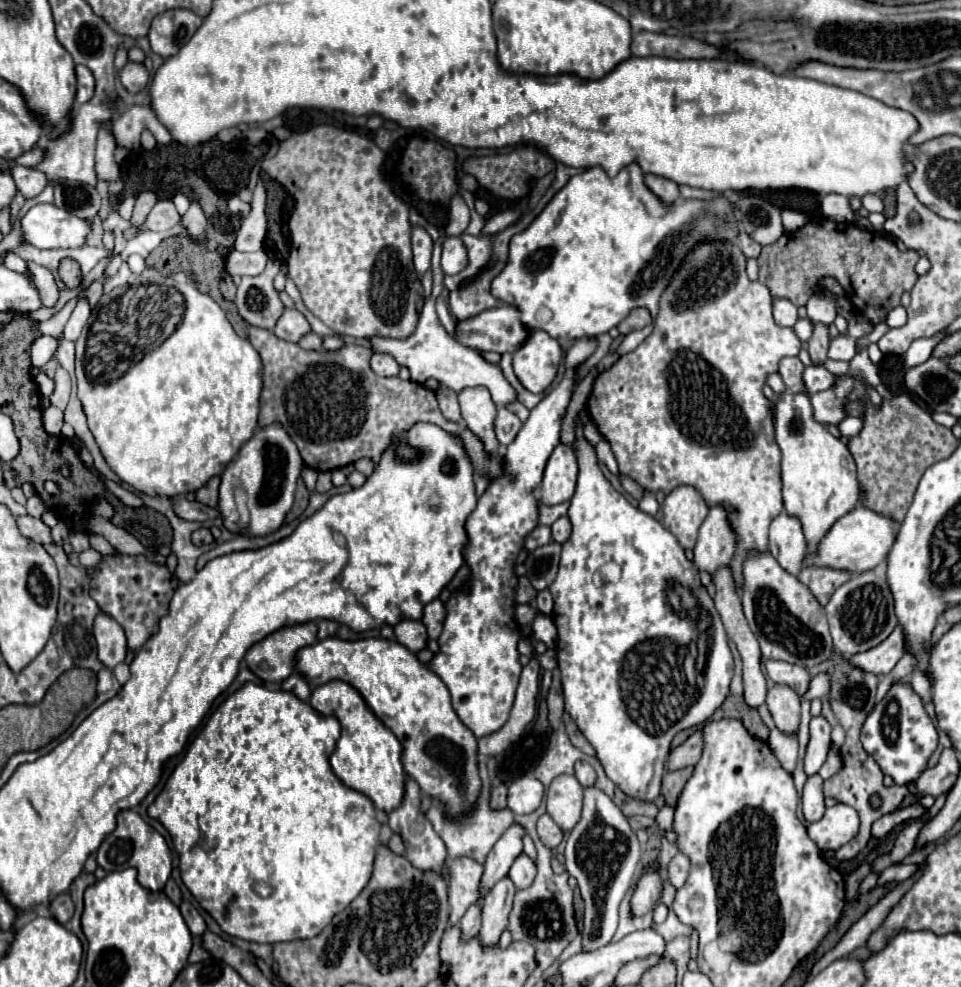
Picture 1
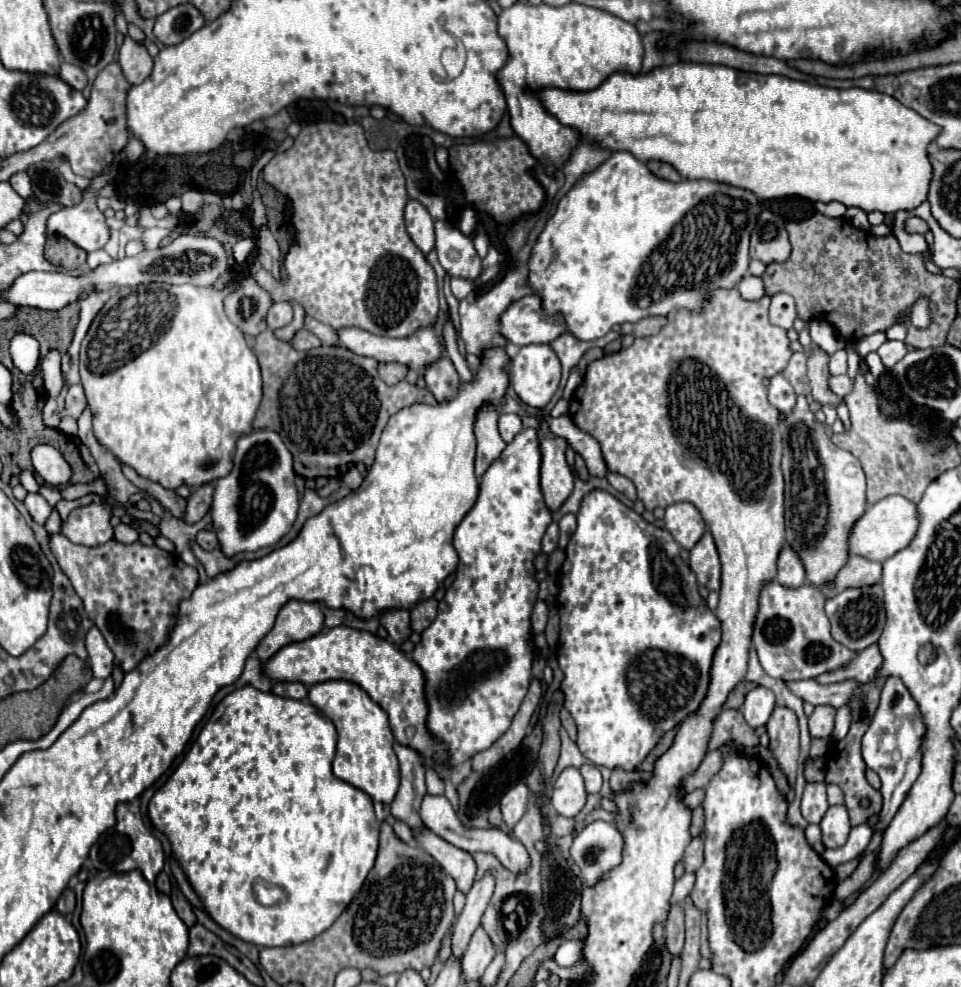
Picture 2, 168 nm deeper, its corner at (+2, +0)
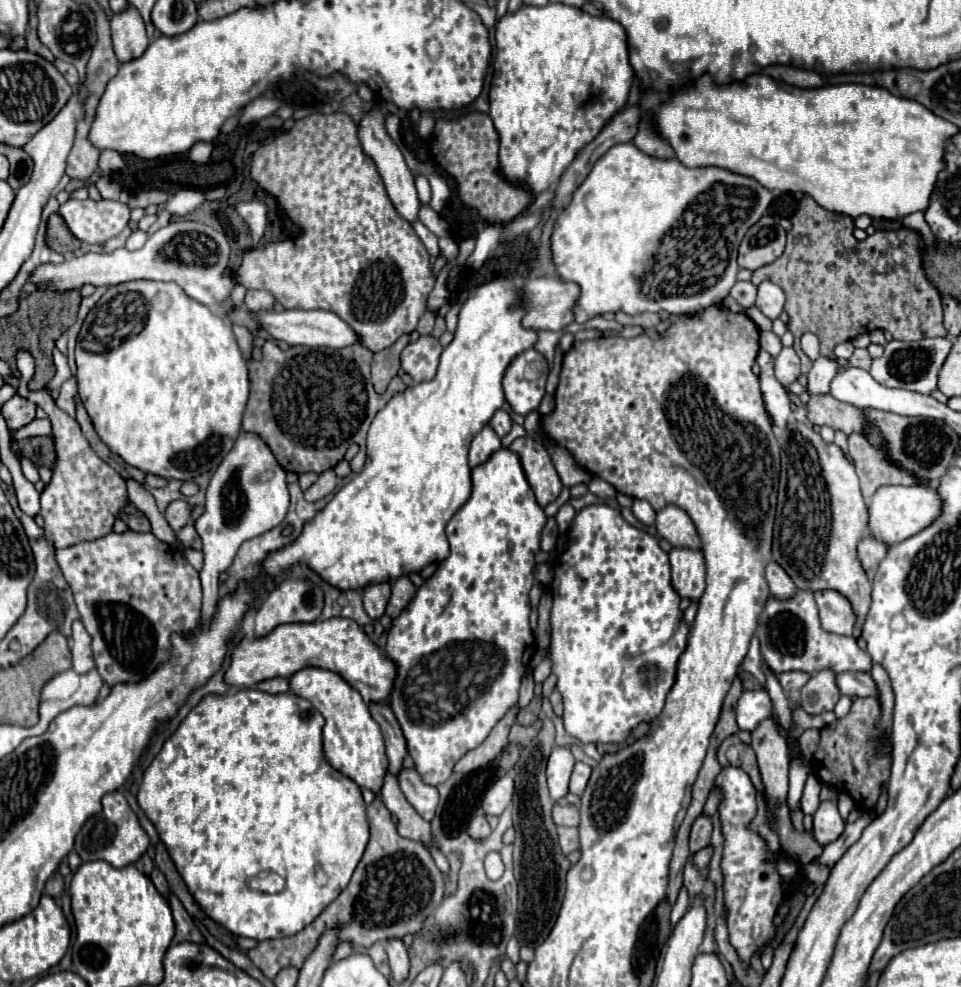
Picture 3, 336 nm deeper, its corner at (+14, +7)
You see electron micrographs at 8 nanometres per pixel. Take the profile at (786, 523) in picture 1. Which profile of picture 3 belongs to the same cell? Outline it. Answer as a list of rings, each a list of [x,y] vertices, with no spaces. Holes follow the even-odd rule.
[[[771,560],[769,564],[767,564],[767,582],[769,582],[769,590],[771,590],[771,594],[775,596],[775,598],[781,598],[781,600],[785,600],[785,598],[791,598],[793,594],[795,594],[795,584],[793,584],[793,580],[789,578],[789,574],[775,562],[775,560]]]

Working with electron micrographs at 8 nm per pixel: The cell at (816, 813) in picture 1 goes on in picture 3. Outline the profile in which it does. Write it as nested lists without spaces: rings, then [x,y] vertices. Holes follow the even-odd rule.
[[[809,776],[803,796],[801,796],[801,810],[803,814],[813,814],[819,806],[819,790],[821,790],[821,780],[817,776]]]

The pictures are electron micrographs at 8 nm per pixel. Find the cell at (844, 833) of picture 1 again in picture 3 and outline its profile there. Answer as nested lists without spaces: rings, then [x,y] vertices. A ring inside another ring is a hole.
[[[833,800],[821,802],[817,812],[813,814],[813,836],[815,836],[815,840],[821,846],[831,844],[833,840],[837,840],[841,836],[843,828],[845,828],[845,822],[839,816],[837,802],[833,802]]]

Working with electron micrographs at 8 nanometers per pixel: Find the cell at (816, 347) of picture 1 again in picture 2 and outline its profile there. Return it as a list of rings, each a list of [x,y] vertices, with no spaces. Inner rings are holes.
[[[813,347],[807,355],[807,375],[811,381],[811,395],[817,403],[821,405],[833,405],[837,407],[841,403],[841,397],[837,397],[831,389],[829,389],[829,369],[827,369],[827,359],[829,355],[819,349]]]

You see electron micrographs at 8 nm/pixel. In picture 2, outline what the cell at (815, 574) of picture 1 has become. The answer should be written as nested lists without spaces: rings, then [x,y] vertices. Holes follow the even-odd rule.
[[[851,555],[849,563],[839,571],[835,579],[835,589],[823,587],[821,591],[825,593],[825,597],[833,597],[847,587],[871,587],[881,581],[881,573],[883,565],[879,561],[869,561],[861,555]]]

